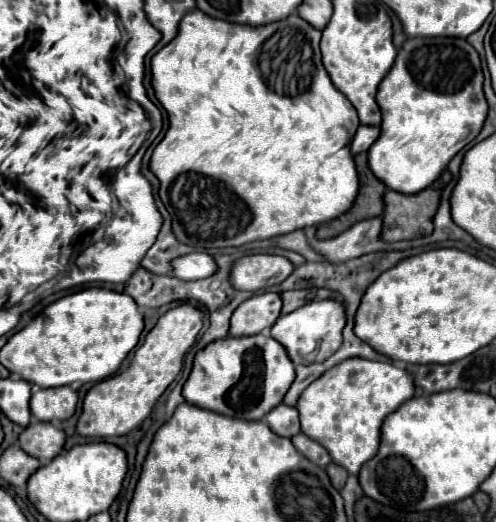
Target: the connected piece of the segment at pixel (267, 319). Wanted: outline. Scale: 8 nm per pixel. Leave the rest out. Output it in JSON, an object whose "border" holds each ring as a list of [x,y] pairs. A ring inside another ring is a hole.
{"border":[[[264,292],[240,304],[230,320],[230,336],[252,336],[266,332],[280,318],[282,300],[278,294]]]}

